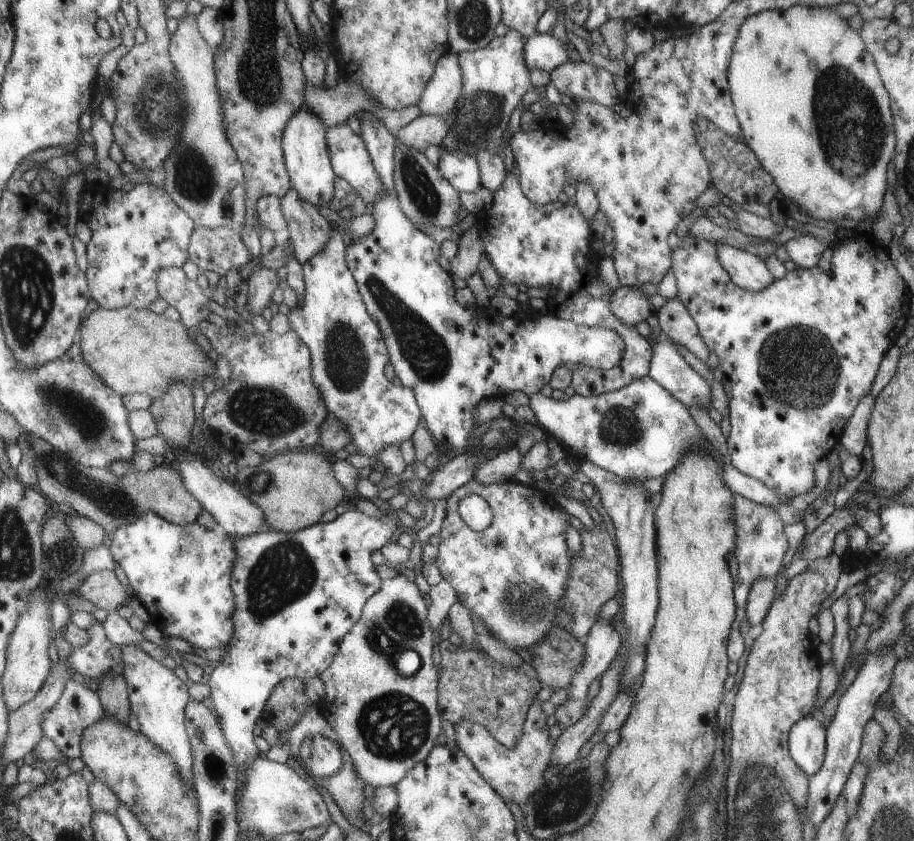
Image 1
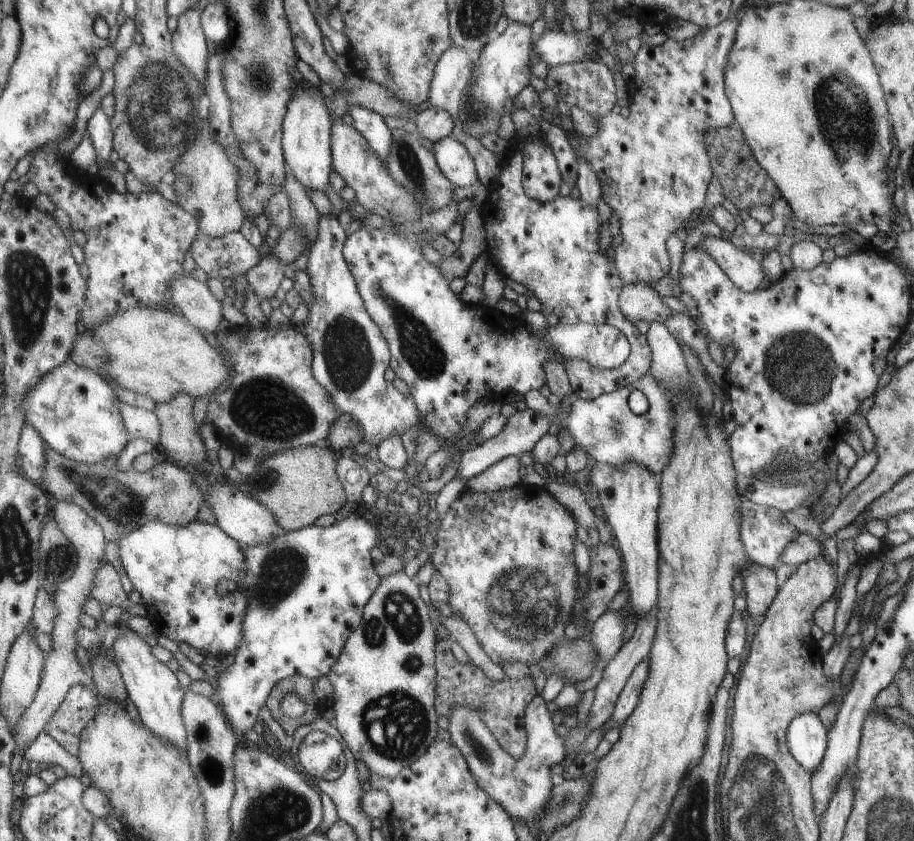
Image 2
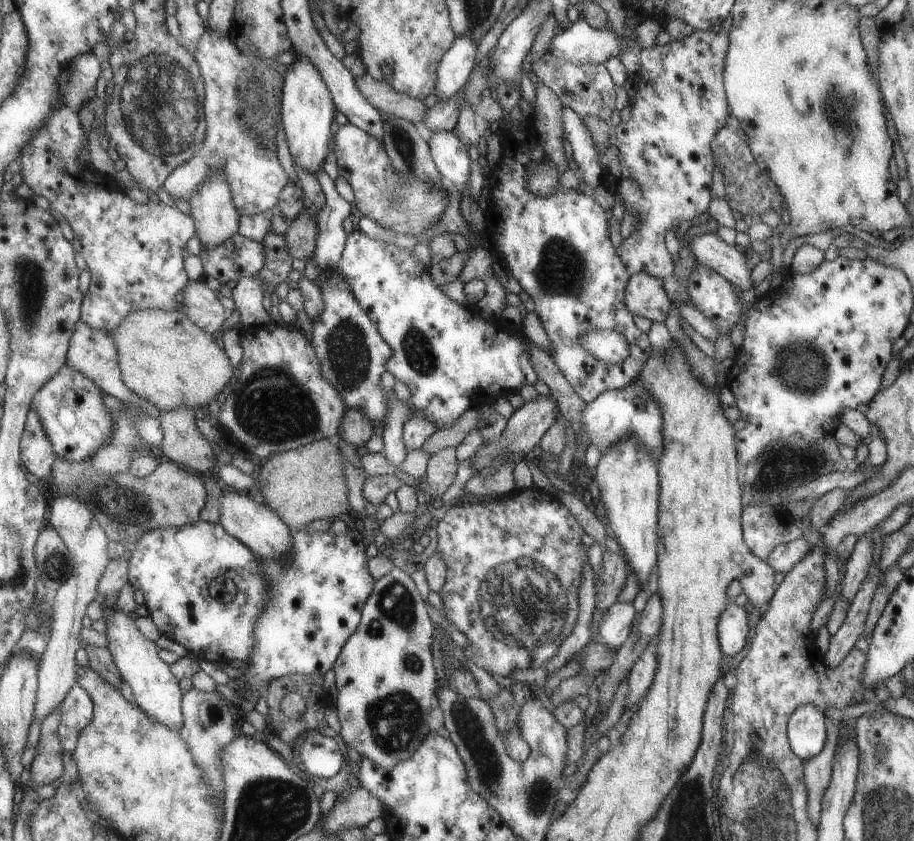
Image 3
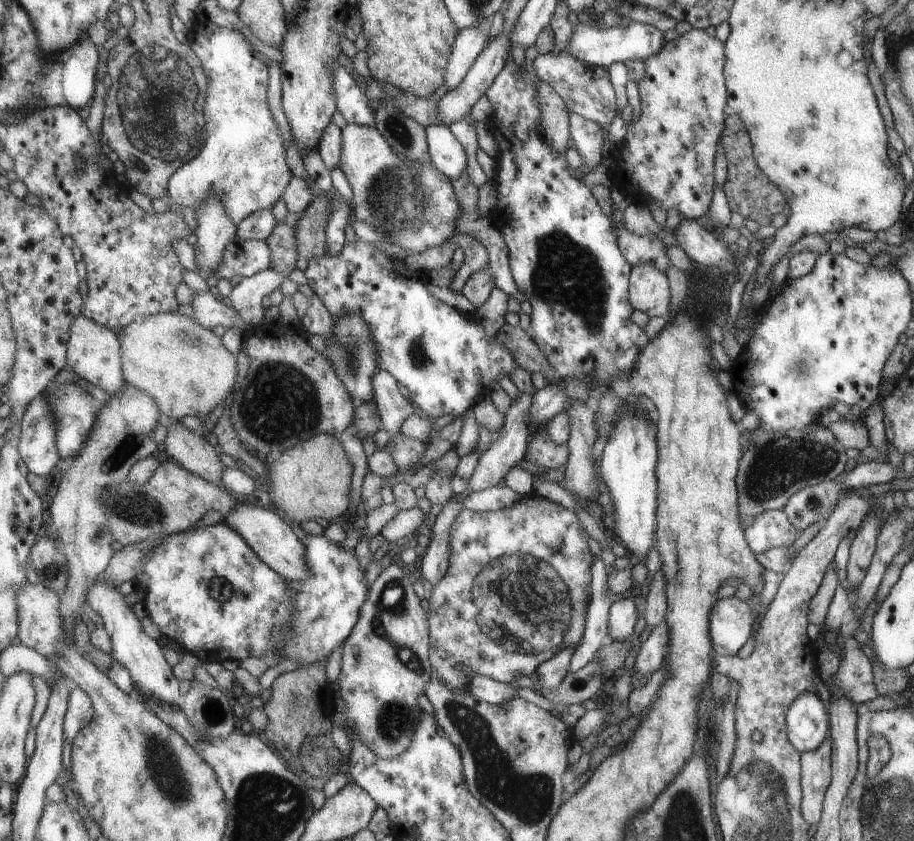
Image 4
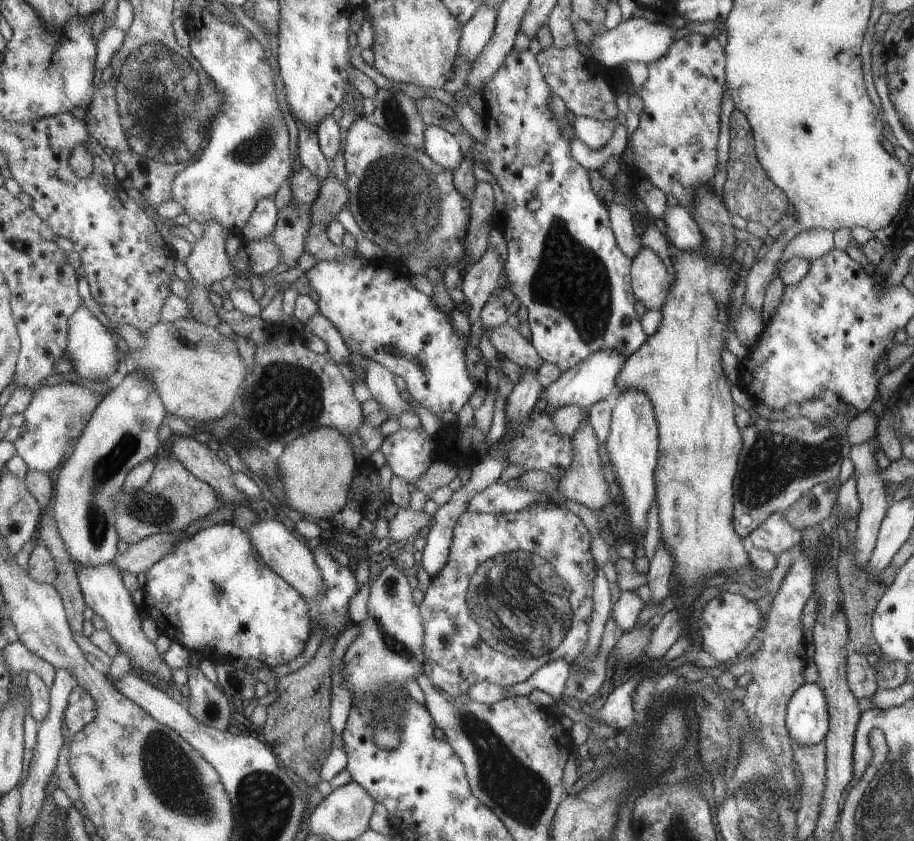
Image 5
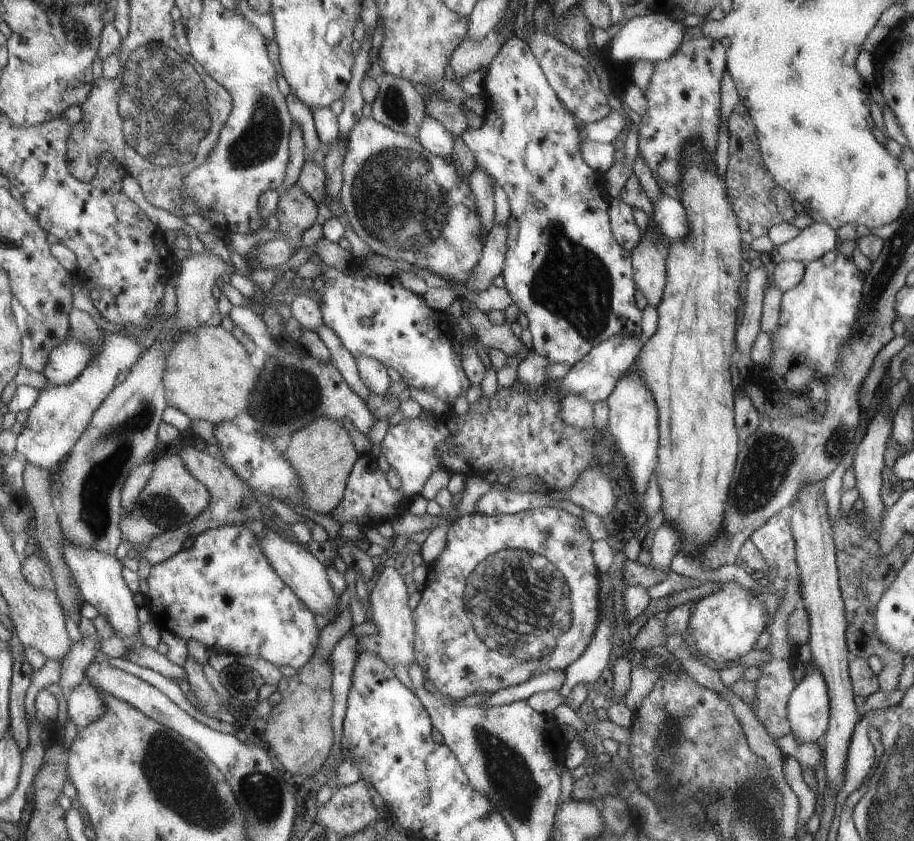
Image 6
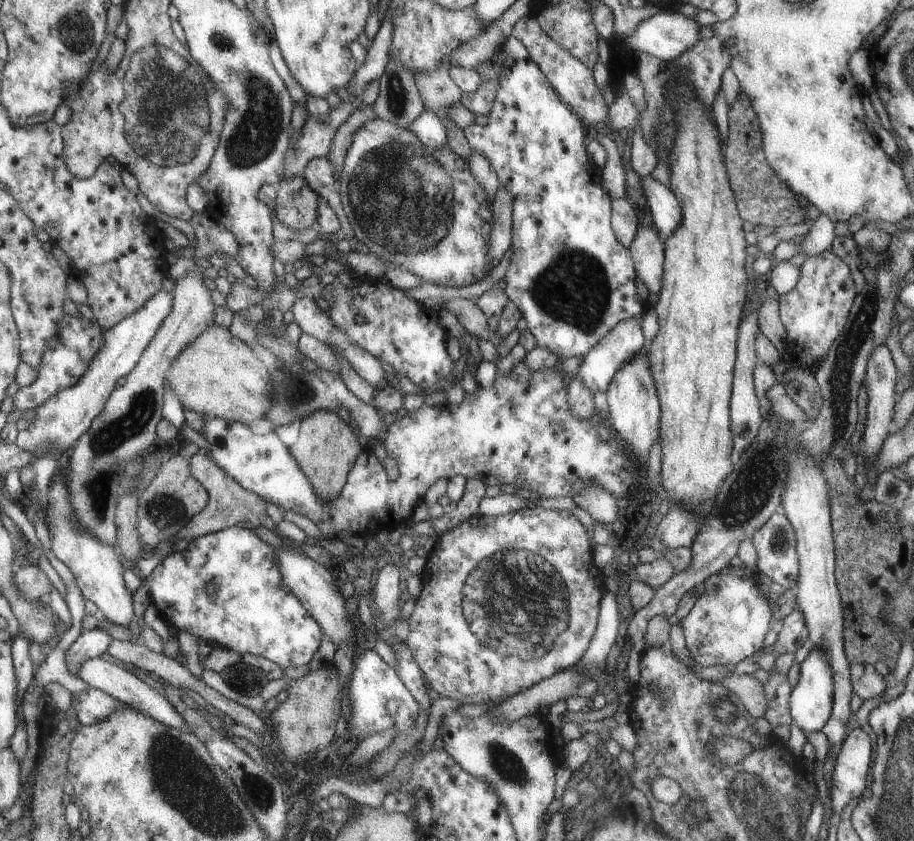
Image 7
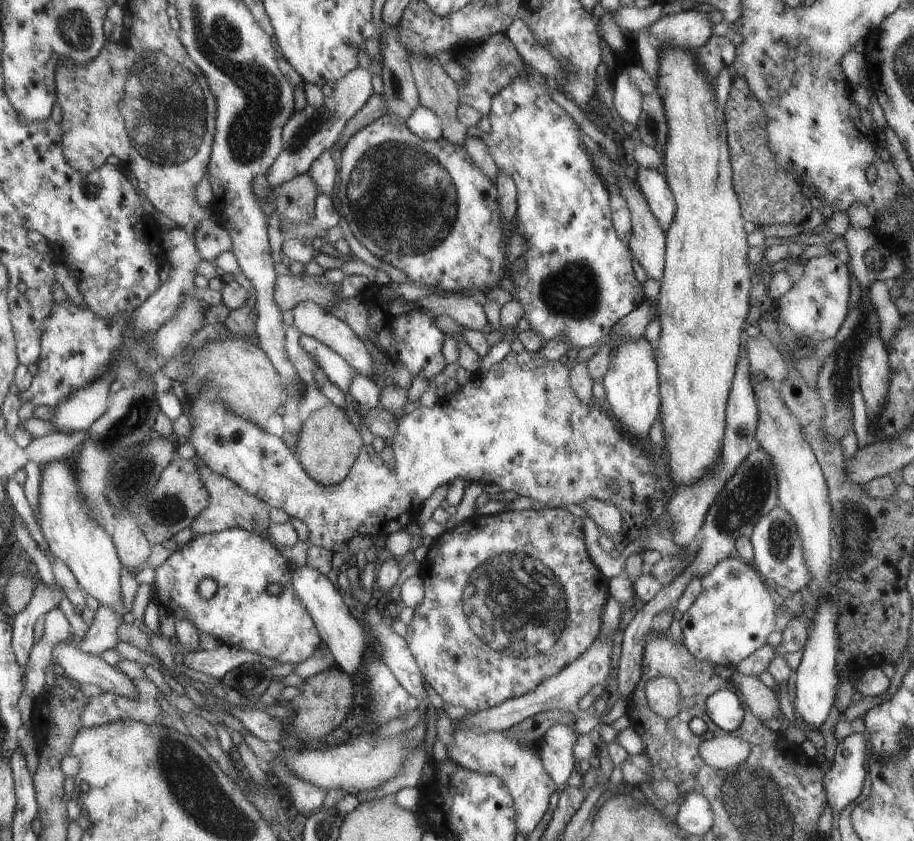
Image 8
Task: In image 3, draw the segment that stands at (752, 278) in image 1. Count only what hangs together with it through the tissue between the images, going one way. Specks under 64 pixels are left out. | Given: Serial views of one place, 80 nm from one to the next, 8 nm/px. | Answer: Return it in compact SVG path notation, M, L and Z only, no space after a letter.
M713 233L694 236L686 245L697 263L728 279L740 288L741 292L753 288L749 281L751 270L745 265L745 259L742 253L735 249L735 245L726 244Z

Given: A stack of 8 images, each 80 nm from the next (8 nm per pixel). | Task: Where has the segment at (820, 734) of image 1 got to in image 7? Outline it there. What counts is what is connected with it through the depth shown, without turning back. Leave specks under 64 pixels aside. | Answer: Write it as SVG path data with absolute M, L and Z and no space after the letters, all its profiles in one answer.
M810 649L807 658L800 664L799 681L789 698L789 714L800 732L817 732L824 728L831 717L831 692L833 692L833 671L829 668L829 658L825 650Z

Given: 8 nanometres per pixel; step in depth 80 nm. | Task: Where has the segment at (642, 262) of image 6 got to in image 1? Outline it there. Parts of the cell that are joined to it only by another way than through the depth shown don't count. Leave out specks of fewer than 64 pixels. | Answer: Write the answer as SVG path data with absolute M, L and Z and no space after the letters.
M618 287L613 291L612 313L627 326L633 327L639 321L645 320L653 314L654 309L637 287Z

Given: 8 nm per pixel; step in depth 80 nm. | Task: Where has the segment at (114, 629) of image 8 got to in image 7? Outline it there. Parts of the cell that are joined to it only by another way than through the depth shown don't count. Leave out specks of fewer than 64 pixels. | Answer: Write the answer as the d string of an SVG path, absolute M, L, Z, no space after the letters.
M97 626L92 631L82 633L67 650L66 660L69 672L79 677L79 668L83 666L83 662L103 656L111 644L113 640L105 628Z

